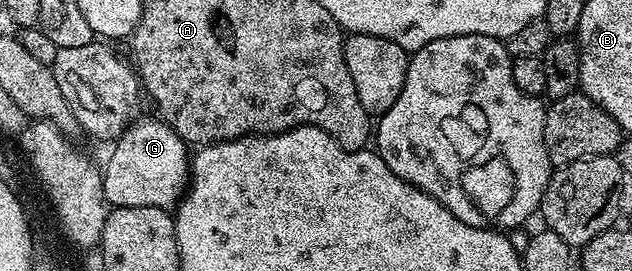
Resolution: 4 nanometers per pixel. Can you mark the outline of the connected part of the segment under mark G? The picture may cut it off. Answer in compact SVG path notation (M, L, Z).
M159 118L135 124L136 121L115 141L112 156L104 166L104 199L119 208L152 205L173 209L183 199L190 180L188 145Z

